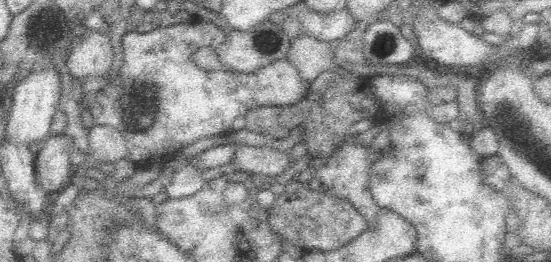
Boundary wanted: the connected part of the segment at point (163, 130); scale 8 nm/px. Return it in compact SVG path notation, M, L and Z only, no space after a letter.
M182 21L177 24L169 25L169 27L157 27L154 31L150 33L137 33L135 28L132 26L124 33L122 37L122 57L123 57L123 66L121 67L118 75L110 75L109 84L104 87L101 91L98 91L96 95L99 95L93 103L89 103L85 109L90 111L90 115L93 117L93 123L97 125L110 125L115 128L117 131L123 133L124 138L126 139L126 147L129 153L127 153L127 160L132 161L134 164L139 163L139 161L151 161L161 159L162 155L171 154L203 137L221 137L225 134L233 132L232 126L234 121L240 117L244 116L247 111L252 110L253 108L259 106L288 106L295 105L304 102L305 95L307 94L308 89L305 88L305 83L301 80L297 69L289 62L288 58L280 59L279 61L255 71L255 73L233 73L233 71L199 71L199 67L195 67L195 62L191 60L191 55L201 49L201 47L214 47L218 48L224 42L226 38L226 29L225 27L218 28L214 24L208 24L205 21L199 21L199 23L191 23L190 21Z

